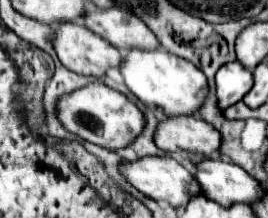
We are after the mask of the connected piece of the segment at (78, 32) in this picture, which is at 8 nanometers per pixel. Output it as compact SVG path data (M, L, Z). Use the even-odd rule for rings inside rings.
M56 23L52 29L56 33L54 49L66 69L78 75L104 77L108 69L122 65L122 53L82 23Z

